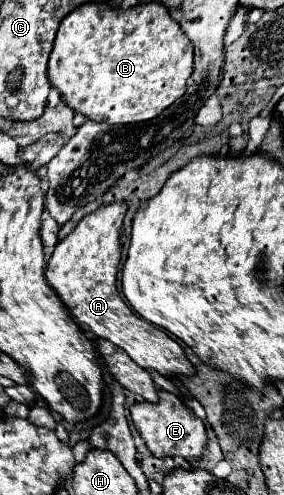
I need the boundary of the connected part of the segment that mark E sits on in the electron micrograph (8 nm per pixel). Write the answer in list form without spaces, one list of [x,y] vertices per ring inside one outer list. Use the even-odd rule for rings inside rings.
[[[160,391],[158,403],[134,403],[130,407],[130,417],[138,433],[142,435],[146,447],[154,457],[184,457],[184,459],[196,459],[202,455],[202,449],[206,445],[206,427],[202,419],[194,415],[192,409],[188,409],[174,393]]]

